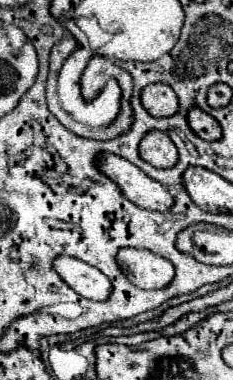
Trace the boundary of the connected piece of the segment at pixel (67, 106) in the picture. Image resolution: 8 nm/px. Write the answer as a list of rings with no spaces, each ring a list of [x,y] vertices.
[[[66,61],[58,75],[58,97],[66,113],[88,127],[110,125],[120,109],[120,93],[98,93],[94,101],[86,101],[80,91],[80,77],[86,65],[70,65]]]

